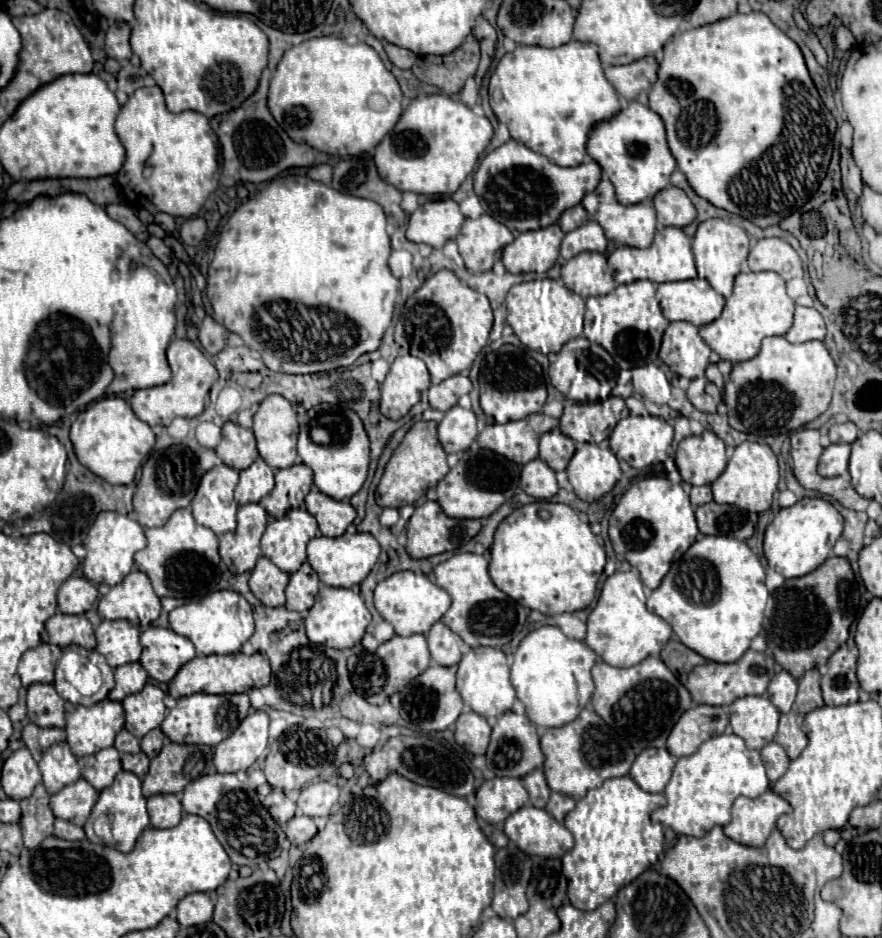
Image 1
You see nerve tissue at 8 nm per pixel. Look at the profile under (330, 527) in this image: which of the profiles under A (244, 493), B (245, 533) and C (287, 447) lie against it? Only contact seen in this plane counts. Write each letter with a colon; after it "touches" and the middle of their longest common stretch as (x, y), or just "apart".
A: apart
B: apart
C: apart

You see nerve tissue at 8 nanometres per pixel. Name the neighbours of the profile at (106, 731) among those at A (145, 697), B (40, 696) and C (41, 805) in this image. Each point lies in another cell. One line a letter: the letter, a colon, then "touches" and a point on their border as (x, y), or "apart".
A: touches (124, 714)
B: touches (64, 715)
C: apart

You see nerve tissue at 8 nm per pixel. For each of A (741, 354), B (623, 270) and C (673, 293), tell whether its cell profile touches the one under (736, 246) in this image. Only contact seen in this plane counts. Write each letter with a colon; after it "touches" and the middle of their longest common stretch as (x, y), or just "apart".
A: touches (733, 286)
B: touches (692, 253)
C: touches (715, 289)

